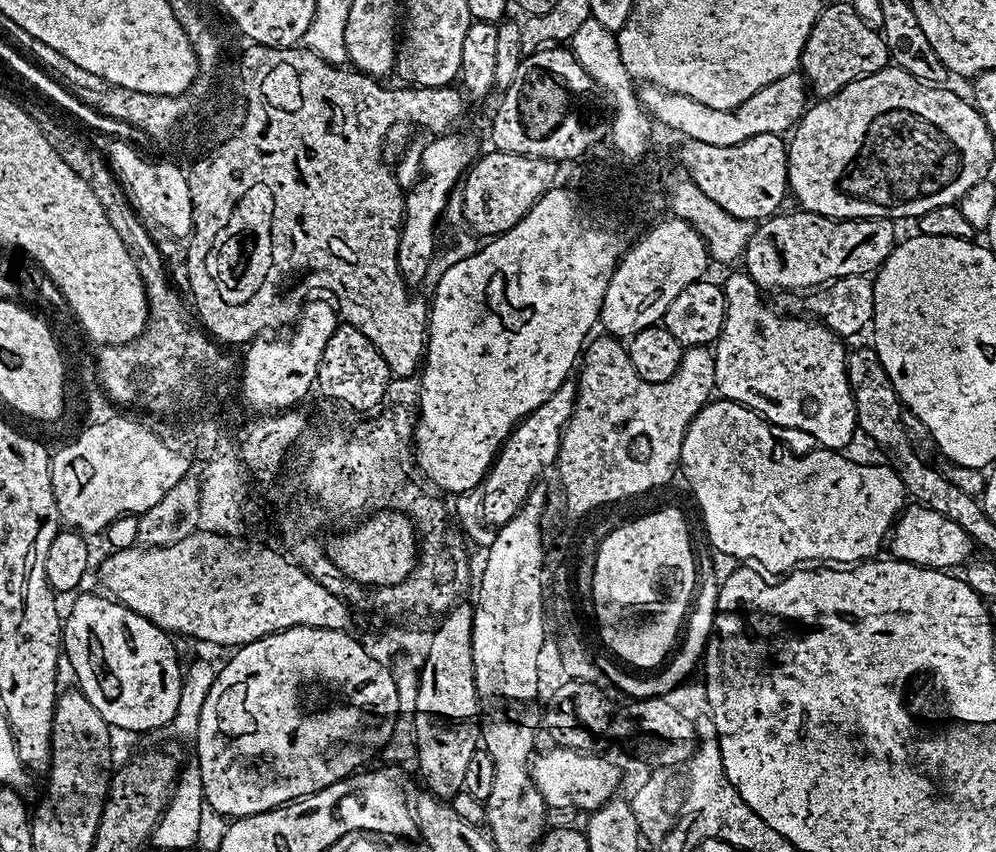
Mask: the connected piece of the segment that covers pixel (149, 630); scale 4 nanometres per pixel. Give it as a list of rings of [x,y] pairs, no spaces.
[[[77,595],[62,624],[62,652],[76,675],[79,692],[113,729],[167,729],[184,698],[185,673],[180,672],[173,637],[161,625],[142,618],[142,614],[134,614],[134,610],[107,595],[99,595]]]

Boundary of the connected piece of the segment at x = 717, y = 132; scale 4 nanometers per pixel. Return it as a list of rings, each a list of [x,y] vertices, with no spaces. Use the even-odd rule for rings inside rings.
[[[799,71],[786,74],[770,86],[762,86],[758,94],[750,94],[737,108],[714,110],[714,106],[702,106],[688,95],[666,91],[656,84],[643,83],[637,89],[641,107],[660,125],[678,133],[685,140],[707,142],[709,146],[734,146],[754,138],[758,134],[784,134],[795,128],[810,104],[810,85]]]

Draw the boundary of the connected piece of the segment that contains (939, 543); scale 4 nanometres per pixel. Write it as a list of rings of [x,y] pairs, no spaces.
[[[919,502],[909,503],[897,516],[886,548],[887,551],[892,551],[889,553],[897,560],[905,560],[920,568],[941,570],[956,570],[956,567],[959,569],[961,566],[967,565],[974,552],[972,539],[968,537],[966,530],[962,530],[962,526],[958,526],[958,522],[938,514],[938,510],[924,507]]]

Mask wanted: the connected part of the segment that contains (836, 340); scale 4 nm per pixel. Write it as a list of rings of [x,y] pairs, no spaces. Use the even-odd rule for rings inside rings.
[[[742,270],[723,280],[722,287],[726,314],[713,349],[717,395],[746,405],[773,427],[798,430],[812,436],[816,440],[814,442],[823,448],[845,451],[858,430],[853,392],[849,386],[845,341],[815,319],[812,321],[776,313],[762,300],[759,285]]]

